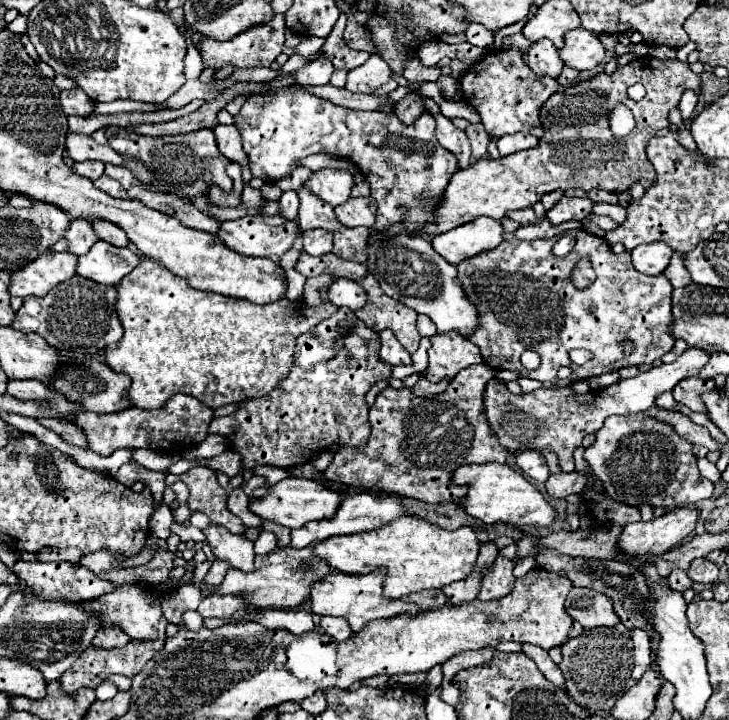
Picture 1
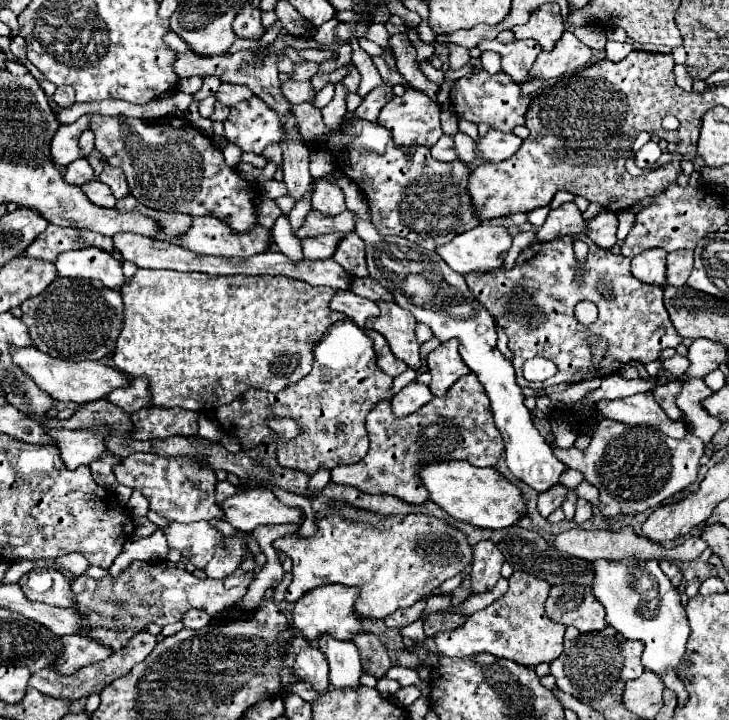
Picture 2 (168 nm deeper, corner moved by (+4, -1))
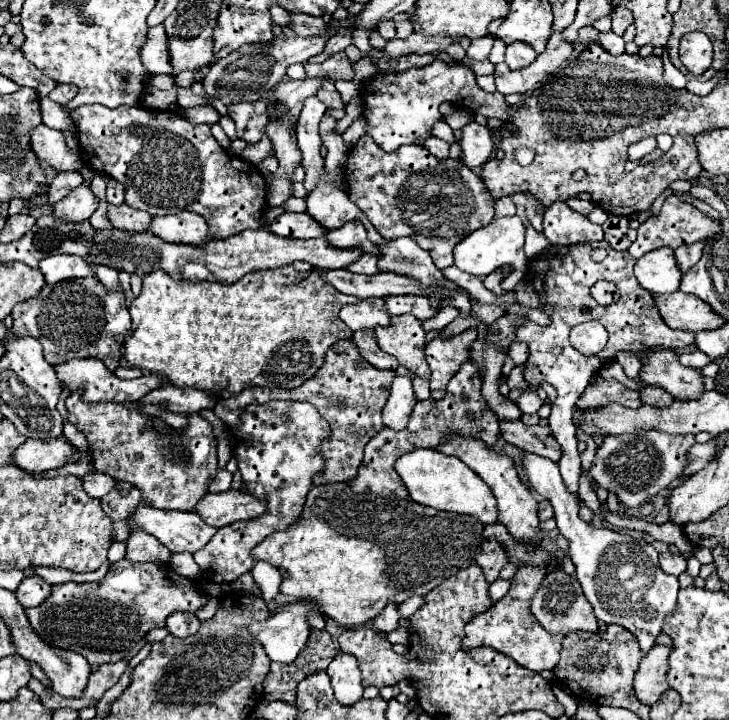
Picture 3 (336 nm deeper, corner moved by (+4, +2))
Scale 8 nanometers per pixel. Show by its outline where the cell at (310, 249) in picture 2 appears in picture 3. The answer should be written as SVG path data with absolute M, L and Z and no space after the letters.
M353 219L349 223L345 223L341 229L335 229L335 231L329 231L327 233L327 239L333 247L339 247L339 249L353 249L353 247L359 247L363 249L365 253L371 253L373 249L377 249L369 239L367 239L367 231L363 227L363 223L359 219Z

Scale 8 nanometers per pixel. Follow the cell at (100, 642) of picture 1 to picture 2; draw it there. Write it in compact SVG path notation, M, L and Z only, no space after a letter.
M79 634L63 636L63 642L65 642L65 652L55 662L55 668L63 674L73 674L81 666L101 662L109 658L113 652L109 646L97 640L87 640L87 636L79 636Z

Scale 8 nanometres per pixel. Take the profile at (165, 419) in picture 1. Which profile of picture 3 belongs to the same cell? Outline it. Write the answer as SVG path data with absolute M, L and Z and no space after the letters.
M65 437L59 439L27 439L13 453L13 465L25 469L27 473L41 473L55 467L67 465L67 457L75 451Z

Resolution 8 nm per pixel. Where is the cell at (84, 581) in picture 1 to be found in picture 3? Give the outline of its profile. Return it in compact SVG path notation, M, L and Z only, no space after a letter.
M37 575L23 579L23 581L19 583L17 591L15 591L17 601L19 601L25 609L35 607L35 605L41 605L41 603L49 597L49 593L51 593L51 585L49 585L45 579L37 577Z

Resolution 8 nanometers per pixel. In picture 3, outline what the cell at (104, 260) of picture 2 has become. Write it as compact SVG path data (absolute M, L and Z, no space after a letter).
M53 255L41 259L39 271L45 277L45 283L59 283L73 277L87 277L95 275L95 267L91 267L87 261L83 261L77 255Z

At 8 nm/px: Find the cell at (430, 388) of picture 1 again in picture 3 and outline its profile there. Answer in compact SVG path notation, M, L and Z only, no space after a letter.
M395 377L389 399L383 407L383 423L393 431L401 431L409 423L409 415L415 407L415 391L409 377Z

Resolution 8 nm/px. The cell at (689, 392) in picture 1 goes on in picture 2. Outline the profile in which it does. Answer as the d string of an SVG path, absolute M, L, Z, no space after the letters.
M673 380L673 382L669 382L669 384L661 384L661 386L657 386L655 390L653 390L653 396L655 396L655 400L659 402L659 406L667 412L667 416L669 418L673 418L673 420L681 420L681 408L677 408L677 404L675 404L675 398L677 398L677 392L681 390L681 380Z

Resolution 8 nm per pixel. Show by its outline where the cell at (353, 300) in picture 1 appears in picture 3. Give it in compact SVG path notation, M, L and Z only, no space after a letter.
M375 297L375 299L363 299L357 305L345 305L339 311L339 319L351 329L375 329L375 327L385 327L391 325L391 315L385 307L385 299Z

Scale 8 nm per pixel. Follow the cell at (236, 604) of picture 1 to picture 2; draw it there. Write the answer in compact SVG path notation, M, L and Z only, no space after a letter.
M189 610L185 616L183 616L183 624L185 628L193 628L193 630L199 630L199 628L205 628L207 624L211 622L211 616L207 612L201 612L201 610Z

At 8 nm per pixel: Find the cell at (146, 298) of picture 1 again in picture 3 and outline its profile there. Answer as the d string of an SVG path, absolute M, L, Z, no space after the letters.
M279 267L279 269L271 269L271 271L257 271L257 273L249 273L245 275L241 281L233 283L233 285L225 285L225 283L215 283L215 281L173 281L165 271L153 271L149 275L143 277L143 289L141 295L133 299L133 303L129 305L129 313L131 313L131 321L133 327L125 337L125 359L129 361L131 367L137 369L147 369L151 373L159 373L161 377L165 377L169 383L173 383L175 387L195 387L201 391L209 391L215 399L229 399L237 393L241 393L243 389L249 387L281 387L281 389L295 389L299 385L303 385L303 381L307 381L309 377L313 377L319 367L325 361L325 351L341 339L349 339L353 335L353 331L347 325L341 325L341 319L337 317L339 309L343 305L351 305L357 303L357 297L351 295L343 295L337 289L333 289L333 285L327 285L327 281L321 277L319 271L309 271L309 273L299 273L295 267Z

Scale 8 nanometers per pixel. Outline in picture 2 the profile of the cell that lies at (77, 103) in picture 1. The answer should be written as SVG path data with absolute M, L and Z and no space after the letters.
M63 86L63 88L57 88L57 92L53 94L53 100L59 108L69 108L73 102L75 102L75 92L71 86Z

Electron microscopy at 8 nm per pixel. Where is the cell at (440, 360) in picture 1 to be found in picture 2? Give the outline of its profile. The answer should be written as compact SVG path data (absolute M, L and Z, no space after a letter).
M449 340L439 344L429 356L429 372L433 374L433 380L429 384L431 392L435 396L445 396L449 386L455 384L461 376L469 374L467 364L461 360L459 352L457 352L457 340Z

